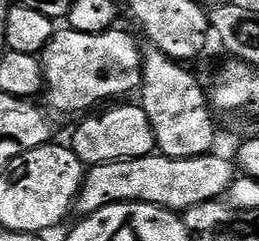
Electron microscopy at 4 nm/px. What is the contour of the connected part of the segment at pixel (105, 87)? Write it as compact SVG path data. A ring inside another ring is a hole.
M62 28L55 33L54 38L48 45L46 45L45 50L42 51L40 55L40 61L42 63L42 80L44 83L44 99L46 98L45 105L49 107L51 111L59 110L62 114L78 114L77 116L85 115L87 112L93 111L95 109L94 106L97 102L102 102L105 98L114 98L110 100L122 100L125 94L130 94L139 89L142 85L142 50L140 49L140 45L138 46L138 42L133 38L130 34L125 34L122 31L122 28L115 28L113 30L105 30L104 32L100 32L99 34L93 34L92 32L76 32L75 30L71 30L69 28Z

